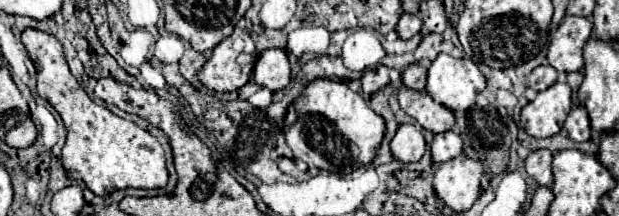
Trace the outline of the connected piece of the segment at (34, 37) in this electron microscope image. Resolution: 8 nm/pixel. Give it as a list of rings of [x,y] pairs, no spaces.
[[[26,29],[22,33],[22,43],[36,65],[38,71],[38,95],[46,99],[62,117],[68,131],[62,165],[66,175],[76,181],[84,181],[88,189],[96,195],[110,195],[114,189],[160,189],[168,183],[168,171],[164,163],[162,145],[154,135],[140,129],[132,121],[126,121],[106,107],[96,105],[86,91],[78,85],[76,77],[70,73],[64,49],[60,41],[48,33]]]

